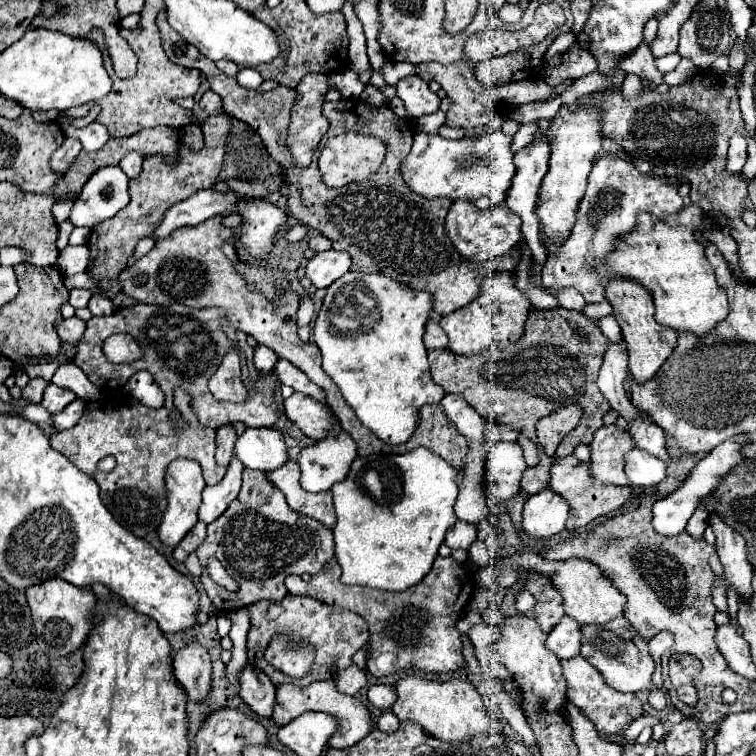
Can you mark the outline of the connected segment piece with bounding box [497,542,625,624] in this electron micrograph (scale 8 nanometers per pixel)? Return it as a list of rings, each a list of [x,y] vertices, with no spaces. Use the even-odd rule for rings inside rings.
[[[521,542],[519,550],[513,552],[511,556],[503,558],[497,564],[497,568],[515,568],[515,564],[521,564],[523,568],[531,568],[531,570],[547,574],[551,578],[551,582],[561,590],[567,616],[571,616],[579,624],[605,624],[611,618],[617,618],[623,614],[625,596],[611,586],[611,582],[601,574],[601,570],[595,564],[591,564],[587,560],[571,558],[567,562],[547,562],[535,550],[531,550],[525,542]]]

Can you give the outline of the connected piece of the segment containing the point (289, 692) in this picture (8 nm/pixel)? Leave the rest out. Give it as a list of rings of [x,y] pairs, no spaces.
[[[319,680],[313,682],[307,688],[297,688],[293,684],[281,684],[277,686],[277,706],[273,712],[273,720],[279,724],[287,724],[291,720],[295,720],[297,716],[301,716],[303,712],[309,710],[319,710],[319,712],[329,712],[335,714],[339,718],[339,730],[335,732],[335,736],[329,738],[329,746],[331,748],[345,748],[345,746],[353,746],[357,744],[363,736],[367,736],[371,732],[373,724],[373,716],[367,708],[367,704],[363,704],[357,696],[347,696],[341,694],[335,686],[333,680]]]

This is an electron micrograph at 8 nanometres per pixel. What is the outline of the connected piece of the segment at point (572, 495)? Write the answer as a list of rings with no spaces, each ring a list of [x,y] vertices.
[[[567,456],[567,458],[559,458],[555,460],[553,468],[551,468],[551,482],[549,488],[557,494],[561,494],[567,504],[569,504],[569,530],[577,530],[587,526],[589,522],[593,522],[599,516],[609,514],[611,510],[621,508],[633,494],[631,486],[607,486],[607,484],[597,484],[591,482],[591,464],[589,462],[581,462],[577,460],[577,456]]]

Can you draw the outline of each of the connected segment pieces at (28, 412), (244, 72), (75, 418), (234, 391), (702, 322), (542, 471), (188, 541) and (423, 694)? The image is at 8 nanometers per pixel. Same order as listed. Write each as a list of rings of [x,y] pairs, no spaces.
[[[29,404],[29,406],[24,408],[19,415],[36,424],[45,424],[46,426],[52,424],[51,414],[45,410],[41,404]]]
[[[252,68],[241,69],[238,72],[236,79],[241,86],[249,89],[257,89],[264,82],[261,75]]]
[[[81,398],[73,400],[69,406],[63,408],[63,412],[53,416],[55,430],[67,430],[67,428],[75,426],[79,422],[79,418],[83,416],[83,410],[85,410],[85,400],[81,400]]]
[[[239,354],[223,358],[217,372],[211,376],[211,388],[209,390],[217,400],[247,402],[249,390],[245,388],[243,380],[241,380],[241,358],[239,358]]]
[[[697,204],[685,206],[679,214],[671,214],[667,220],[641,214],[637,228],[619,240],[613,254],[607,258],[607,268],[613,268],[613,276],[633,278],[651,290],[655,320],[661,326],[699,336],[711,332],[721,320],[725,320],[729,306],[727,292],[723,292],[723,288],[715,282],[711,264],[705,258],[705,244],[697,240],[697,234],[719,248],[739,282],[747,282],[743,270],[739,270],[737,242],[731,236],[725,236],[719,226],[707,226],[703,216],[705,212]]]
[[[541,452],[541,462],[535,466],[535,468],[527,468],[523,472],[523,478],[521,478],[521,488],[527,492],[527,494],[535,494],[535,492],[541,492],[543,488],[547,488],[547,480],[549,480],[549,468],[551,468],[551,462],[549,462],[549,456],[545,456]]]
[[[197,522],[197,526],[183,538],[183,544],[179,544],[179,548],[175,548],[173,558],[177,562],[185,562],[185,558],[199,548],[199,544],[203,542],[203,538],[205,538],[205,524]]]
[[[407,676],[397,682],[395,690],[397,690],[397,702],[391,708],[395,716],[399,720],[411,720],[419,724],[433,738],[453,744],[453,742],[467,742],[477,734],[503,734],[501,722],[491,718],[481,696],[467,680],[435,682],[417,676]]]

